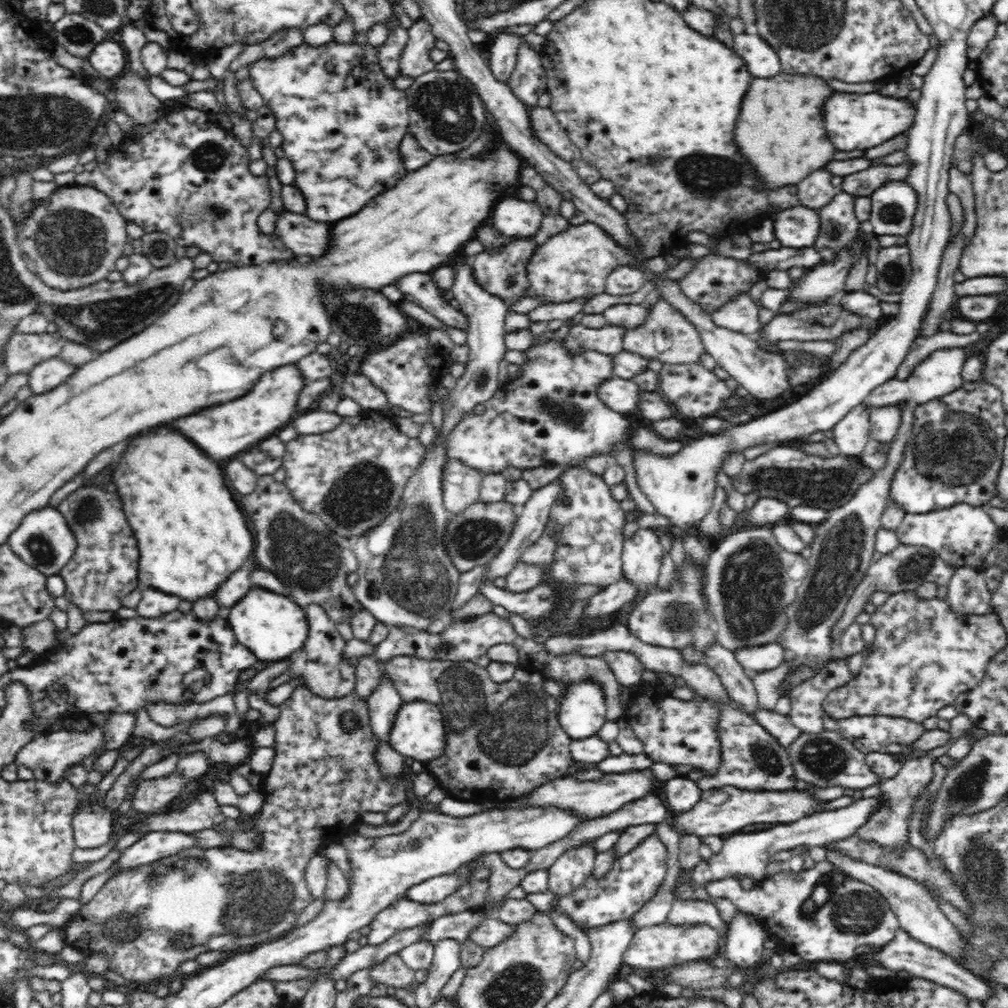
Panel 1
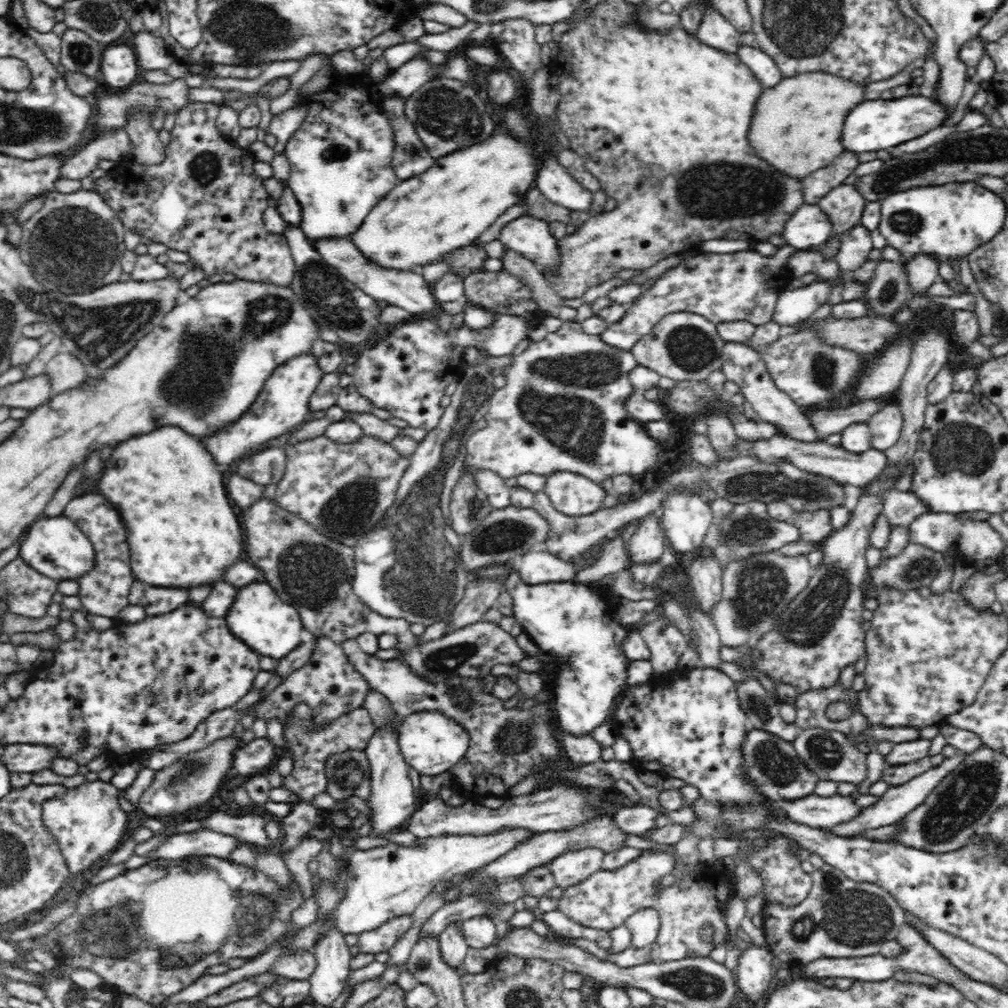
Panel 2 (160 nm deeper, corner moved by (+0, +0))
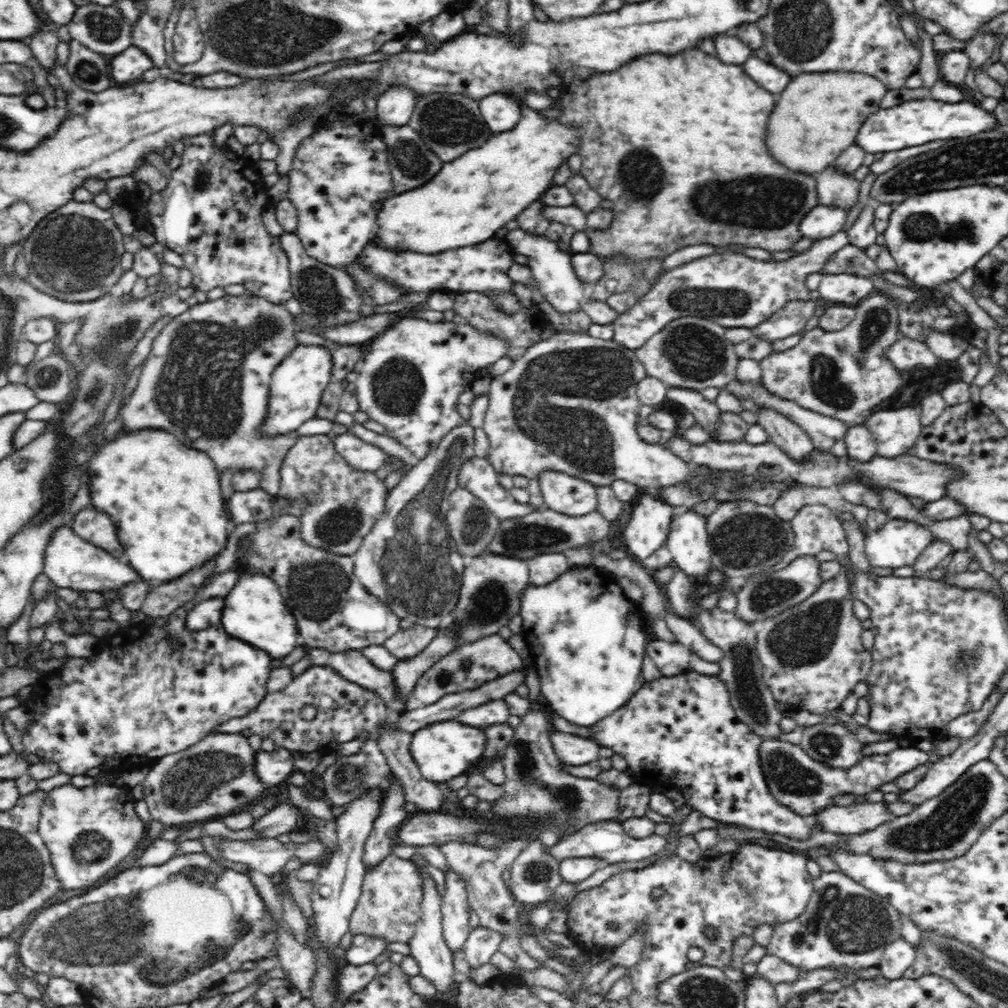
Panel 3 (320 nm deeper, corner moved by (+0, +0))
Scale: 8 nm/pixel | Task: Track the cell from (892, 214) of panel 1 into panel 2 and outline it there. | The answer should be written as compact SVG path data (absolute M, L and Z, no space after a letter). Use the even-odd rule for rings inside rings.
M976 181L972 182L950 182L942 186L919 186L910 188L904 192L896 192L890 194L888 198L880 201L880 224L878 230L887 240L887 245L896 248L905 262L910 262L910 258L914 258L914 254L936 254L940 258L940 266L938 267L941 280L946 282L958 281L952 269L950 260L954 258L964 258L969 256L970 252L974 252L978 246L982 246L983 241L994 238L998 234L999 228L1002 227L1005 208L1002 198L993 191L982 187Z

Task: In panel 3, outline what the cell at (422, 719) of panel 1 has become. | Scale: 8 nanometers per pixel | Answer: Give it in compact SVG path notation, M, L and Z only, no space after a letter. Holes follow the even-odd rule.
M446 719L442 722L427 723L411 735L410 752L422 776L430 782L446 782L463 774L472 766L479 766L484 760L486 735L482 729Z

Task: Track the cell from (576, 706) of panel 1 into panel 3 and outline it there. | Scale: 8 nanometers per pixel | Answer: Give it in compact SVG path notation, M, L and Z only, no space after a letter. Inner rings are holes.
M571 567L556 580L545 585L524 587L518 594L522 616L522 635L529 646L532 664L538 672L540 690L547 706L566 719L569 727L591 727L606 718L639 690L646 681L642 676L642 660L650 633L643 623L644 614L636 608L632 620L633 601L618 586L617 576L598 567Z

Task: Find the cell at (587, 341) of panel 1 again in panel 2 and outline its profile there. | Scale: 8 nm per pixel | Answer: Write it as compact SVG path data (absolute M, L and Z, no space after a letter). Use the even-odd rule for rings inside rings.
M790 245L778 248L775 255L763 256L754 250L738 251L734 253L699 252L690 256L682 263L668 269L664 276L658 278L649 288L643 289L634 302L626 305L624 316L615 323L609 323L608 328L599 334L600 339L611 348L630 350L644 334L648 334L659 320L672 312L693 312L706 317L710 322L748 321L755 326L764 325L772 321L775 305L780 292L786 289L790 278L793 278L788 267L788 258L796 252Z

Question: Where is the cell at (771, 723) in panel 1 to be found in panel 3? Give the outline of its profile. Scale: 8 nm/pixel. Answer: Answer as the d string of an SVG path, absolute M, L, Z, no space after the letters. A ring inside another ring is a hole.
M719 607L700 610L697 621L691 621L712 644L723 652L723 657L717 662L720 672L717 675L729 689L729 697L738 720L750 725L761 738L777 738L783 730L780 728L784 715L776 708L776 700L763 681L761 662L755 649L757 642L756 627L745 622L732 613L723 612Z

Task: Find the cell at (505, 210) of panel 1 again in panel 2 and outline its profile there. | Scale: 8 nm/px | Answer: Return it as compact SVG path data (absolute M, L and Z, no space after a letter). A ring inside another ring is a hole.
M522 216L502 228L499 240L506 248L519 252L534 262L543 272L551 271L559 263L557 239L549 231L545 219Z

